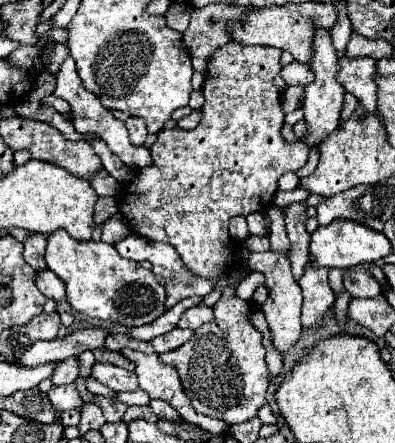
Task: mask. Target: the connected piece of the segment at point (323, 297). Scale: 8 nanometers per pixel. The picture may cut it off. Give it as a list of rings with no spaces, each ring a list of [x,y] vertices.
[[[311,260],[297,284],[303,290],[303,328],[311,328],[335,302],[335,294],[327,280],[329,268],[311,268]]]

